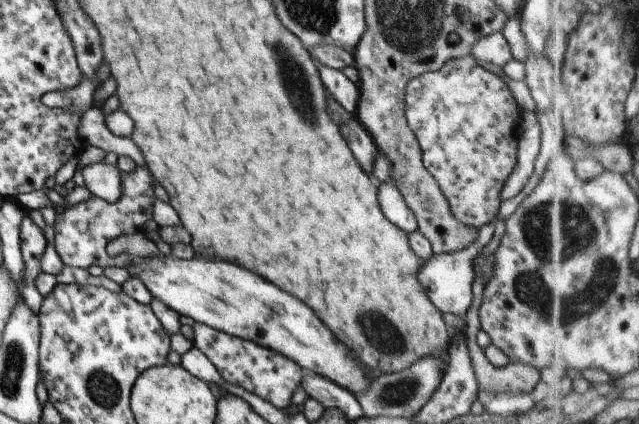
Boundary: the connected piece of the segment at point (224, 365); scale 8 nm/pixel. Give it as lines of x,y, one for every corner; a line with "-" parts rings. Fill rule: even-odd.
195,322
193,329
193,345
208,357
212,365
216,366
224,383
246,389
246,391
270,401
272,405
290,406
292,394
296,393
296,387
302,379
302,368
296,361
253,341
224,333
200,322

